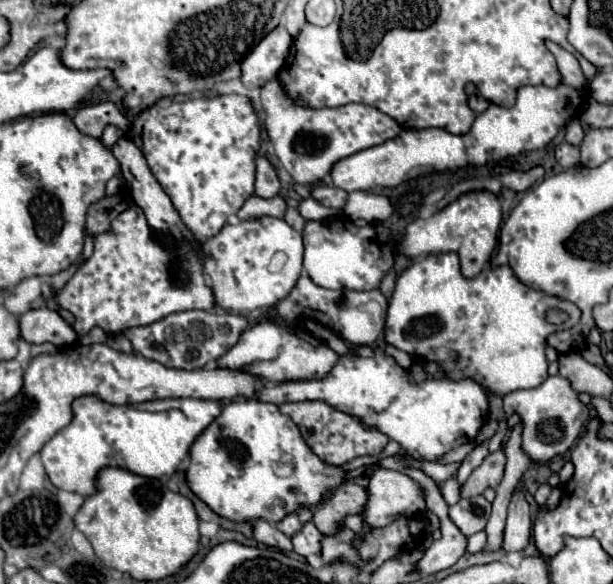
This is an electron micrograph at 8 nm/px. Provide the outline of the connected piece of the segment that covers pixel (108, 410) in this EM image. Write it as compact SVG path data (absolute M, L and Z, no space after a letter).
M95 395L77 397L71 405L73 419L39 451L41 463L57 489L79 495L95 493L97 471L103 467L121 467L131 473L167 483L193 441L221 413L219 401L205 399L169 399L167 411L141 411L133 405L111 405Z

